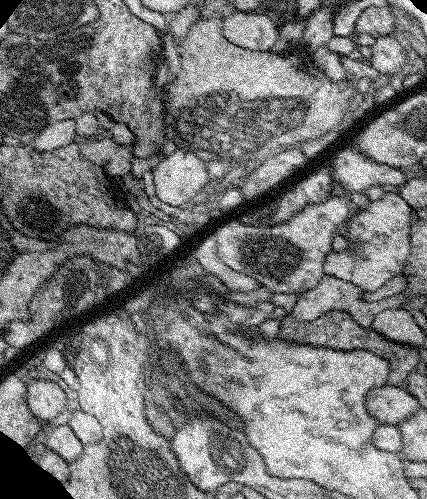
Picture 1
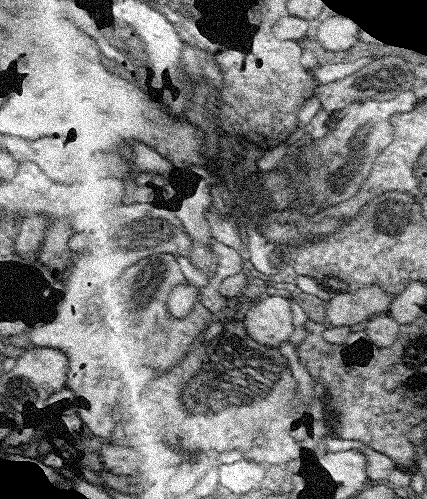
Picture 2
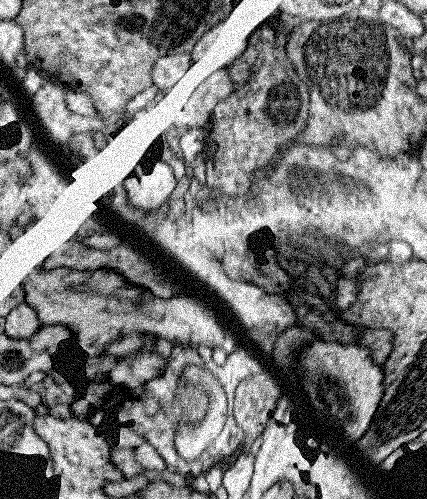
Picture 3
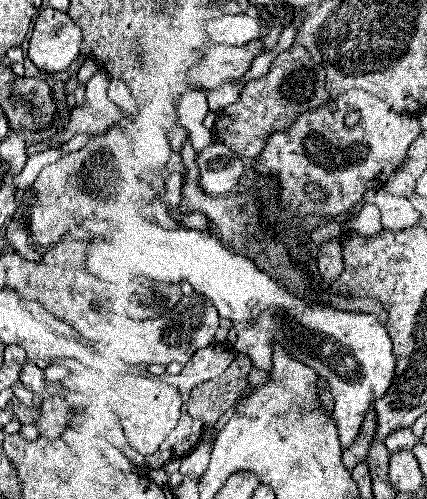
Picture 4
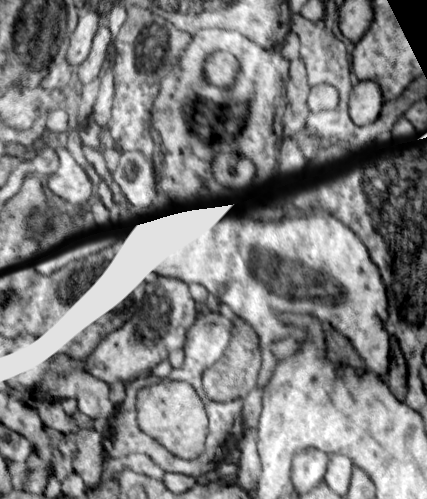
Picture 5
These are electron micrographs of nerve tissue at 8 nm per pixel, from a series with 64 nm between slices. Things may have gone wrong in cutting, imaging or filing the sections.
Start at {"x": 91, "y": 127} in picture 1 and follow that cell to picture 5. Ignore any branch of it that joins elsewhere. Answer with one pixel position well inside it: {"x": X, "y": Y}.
{"x": 60, "y": 75}

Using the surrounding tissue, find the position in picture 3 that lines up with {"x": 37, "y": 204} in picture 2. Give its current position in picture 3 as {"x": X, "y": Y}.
{"x": 215, "y": 411}

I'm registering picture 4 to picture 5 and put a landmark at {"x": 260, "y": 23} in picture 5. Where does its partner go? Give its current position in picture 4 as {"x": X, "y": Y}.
{"x": 403, "y": 91}

